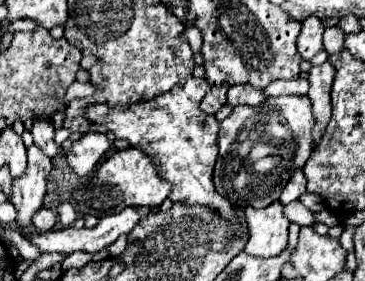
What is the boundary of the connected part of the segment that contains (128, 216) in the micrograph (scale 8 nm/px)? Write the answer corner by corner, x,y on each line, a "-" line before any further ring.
128,207
118,215
100,219
94,229
66,227
46,233
22,233
22,237
28,239
34,247
38,247
40,253
64,253
64,255
70,255
74,251
98,253
104,247
112,245
116,237
124,233
128,235
130,229
138,223
138,219
140,215
136,213
136,207

